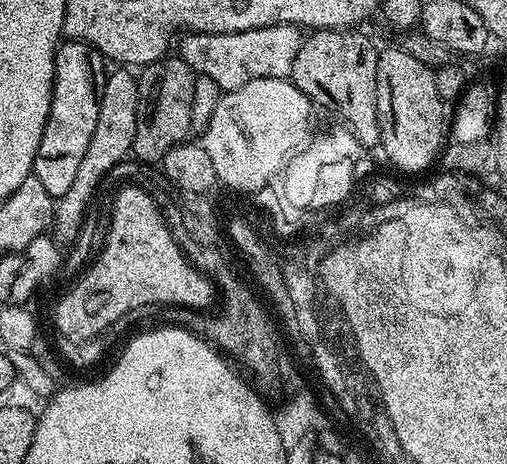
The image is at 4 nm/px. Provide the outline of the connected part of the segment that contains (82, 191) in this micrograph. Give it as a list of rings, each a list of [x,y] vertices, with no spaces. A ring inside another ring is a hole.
[[[115,70],[107,81],[101,84],[99,109],[97,110],[97,126],[93,130],[93,138],[89,138],[89,146],[85,150],[85,158],[81,158],[81,167],[73,177],[73,186],[58,197],[55,206],[55,222],[53,237],[60,246],[71,244],[83,232],[83,219],[87,216],[87,207],[95,196],[103,176],[111,172],[114,164],[122,162],[126,156],[132,155],[131,144],[137,134],[137,106],[139,105],[139,81],[131,70]]]

